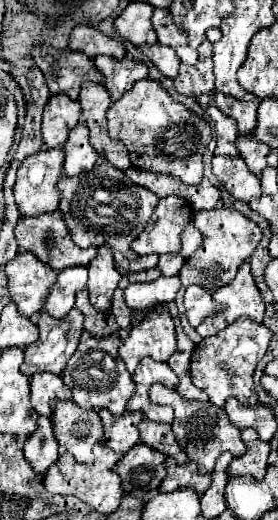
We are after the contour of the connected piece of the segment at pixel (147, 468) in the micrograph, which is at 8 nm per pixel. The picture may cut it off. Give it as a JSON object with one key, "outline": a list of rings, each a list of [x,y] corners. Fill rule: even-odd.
{"outline":[[[146,443],[134,445],[114,467],[114,471],[122,479],[122,487],[128,495],[146,497],[154,489],[160,487],[166,471],[164,459],[160,451],[154,451]]]}

